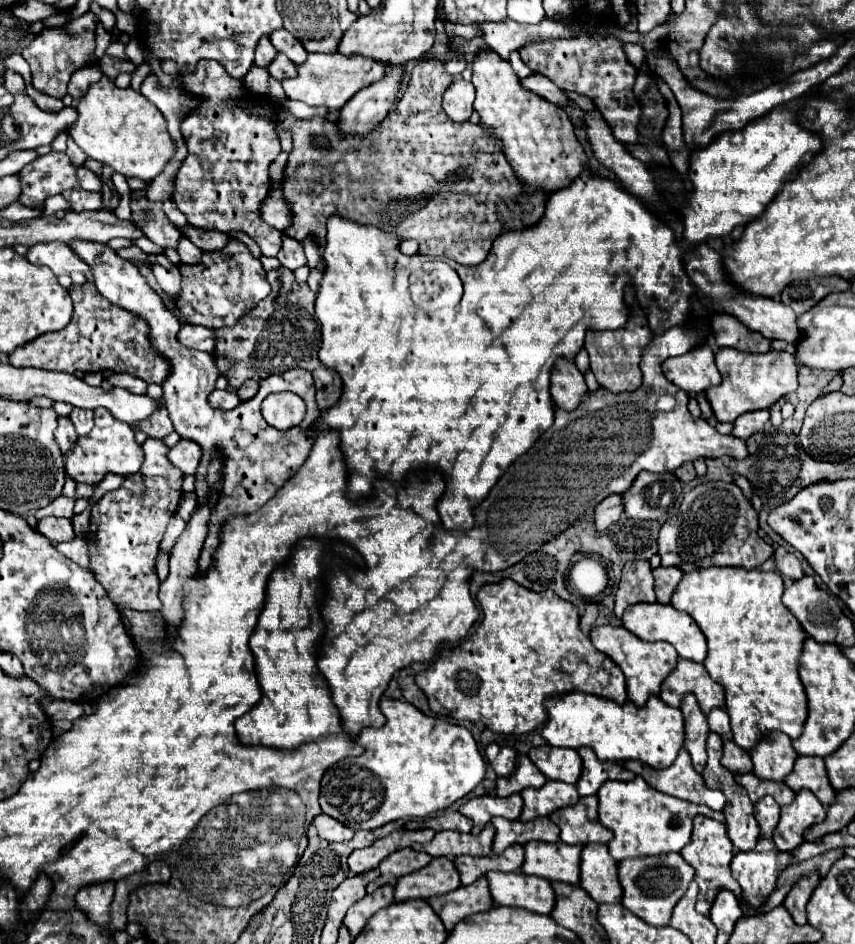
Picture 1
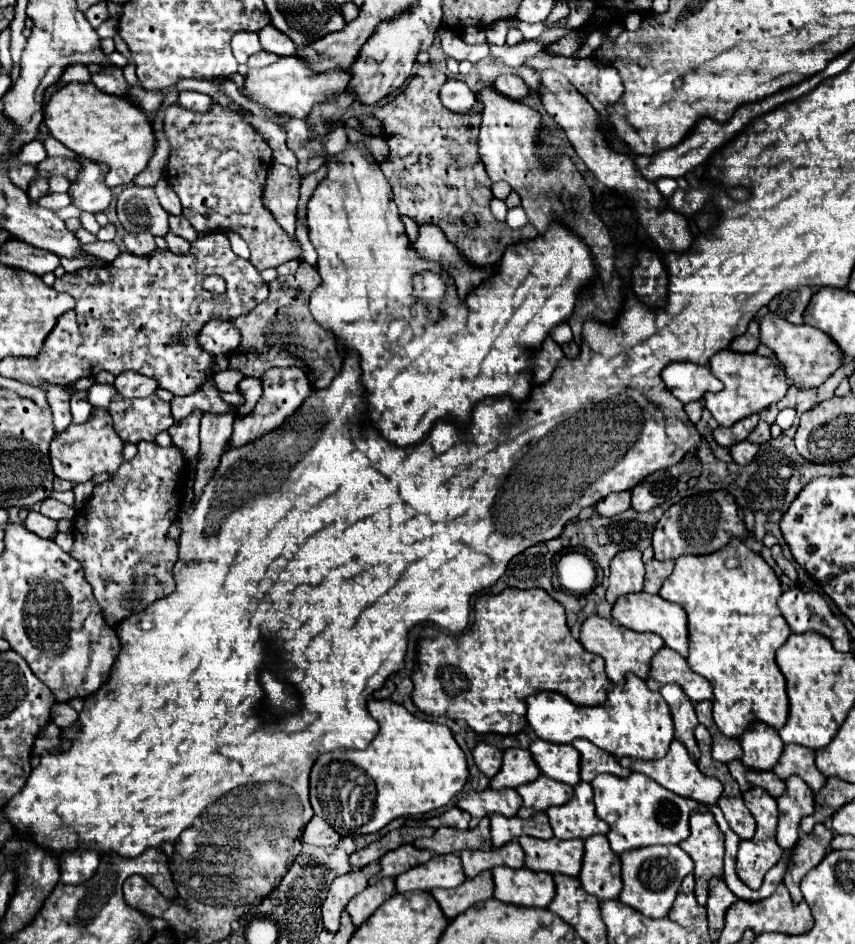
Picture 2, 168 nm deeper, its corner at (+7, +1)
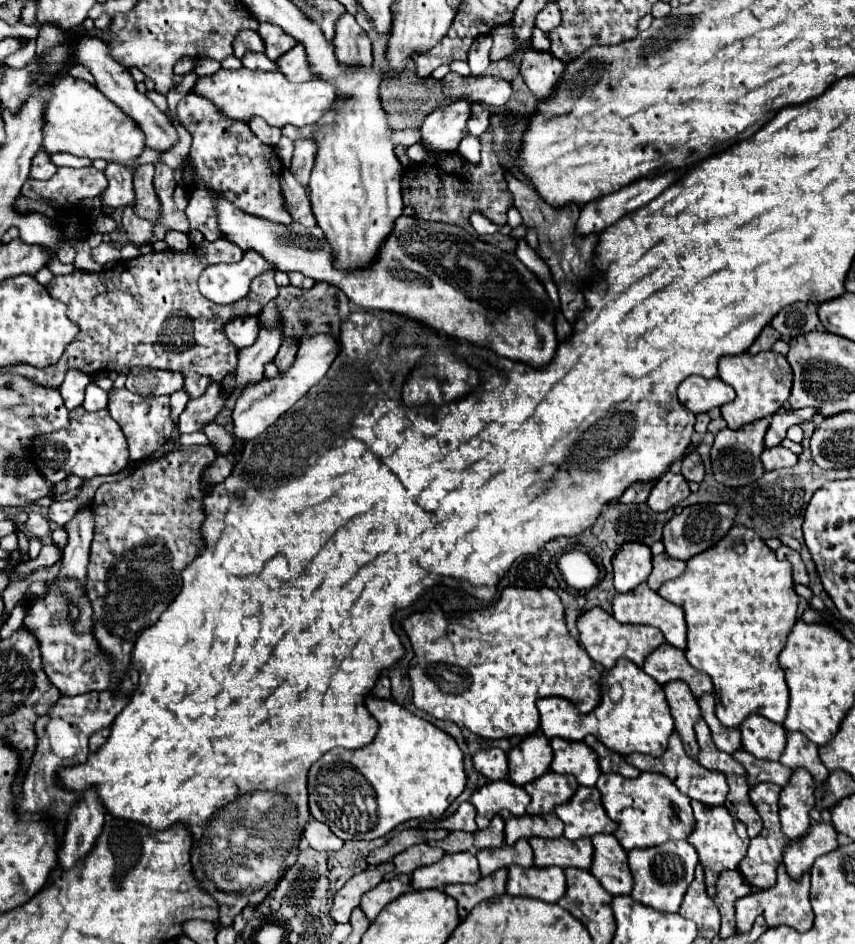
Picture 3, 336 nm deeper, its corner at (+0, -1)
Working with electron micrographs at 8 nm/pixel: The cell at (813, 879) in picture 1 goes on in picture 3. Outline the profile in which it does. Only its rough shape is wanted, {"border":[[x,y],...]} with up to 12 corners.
{"border":[[825,809],[799,841],[783,849],[793,879],[837,849],[837,831]]}

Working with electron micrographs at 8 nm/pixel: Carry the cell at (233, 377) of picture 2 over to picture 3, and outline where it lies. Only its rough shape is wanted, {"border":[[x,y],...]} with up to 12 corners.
{"border":[[263,329],[255,345],[239,349],[237,369],[223,379],[225,389],[241,389],[263,377],[283,333]]}

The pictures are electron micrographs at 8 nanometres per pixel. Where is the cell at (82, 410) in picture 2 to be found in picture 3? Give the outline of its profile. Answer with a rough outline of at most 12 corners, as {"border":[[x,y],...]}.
{"border":[[93,381],[87,387],[83,407],[99,411],[107,407],[107,391]]}

